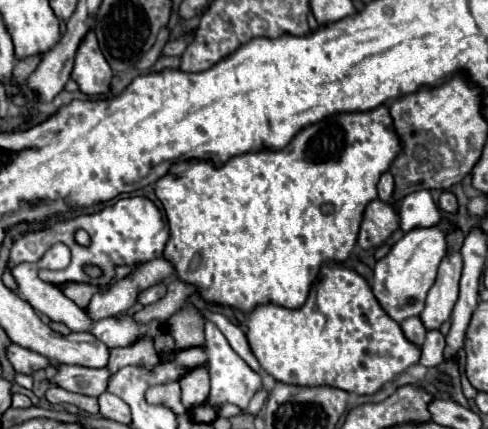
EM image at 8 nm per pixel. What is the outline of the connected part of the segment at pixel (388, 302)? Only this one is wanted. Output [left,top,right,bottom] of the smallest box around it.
[373,218,455,322]

